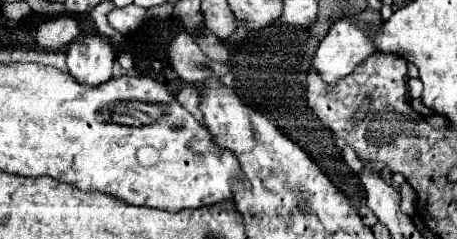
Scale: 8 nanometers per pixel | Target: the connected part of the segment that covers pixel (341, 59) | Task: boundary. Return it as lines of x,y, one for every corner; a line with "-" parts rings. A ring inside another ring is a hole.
338,20
320,42
312,66
328,86
334,86
372,52
376,50
366,32
358,30
354,24
350,24
350,20

